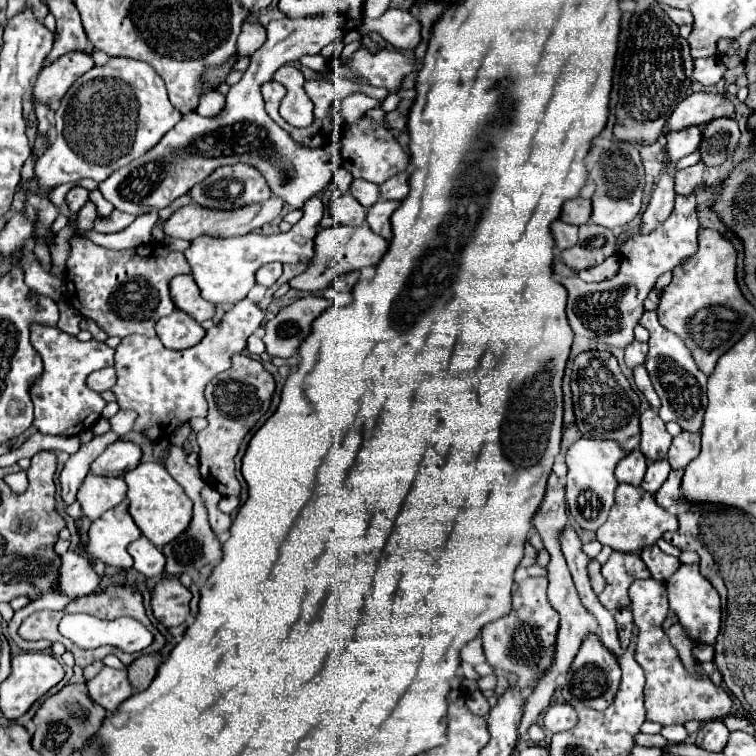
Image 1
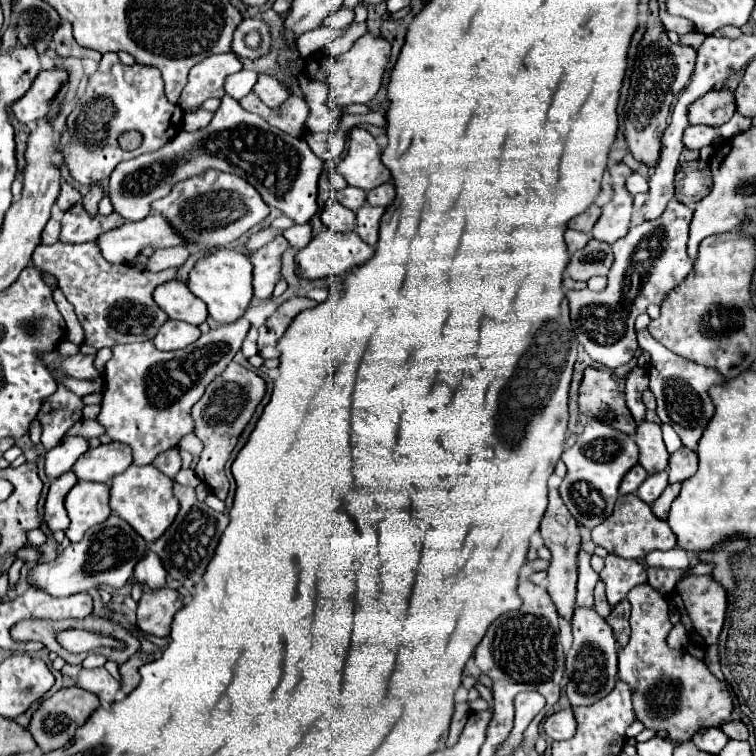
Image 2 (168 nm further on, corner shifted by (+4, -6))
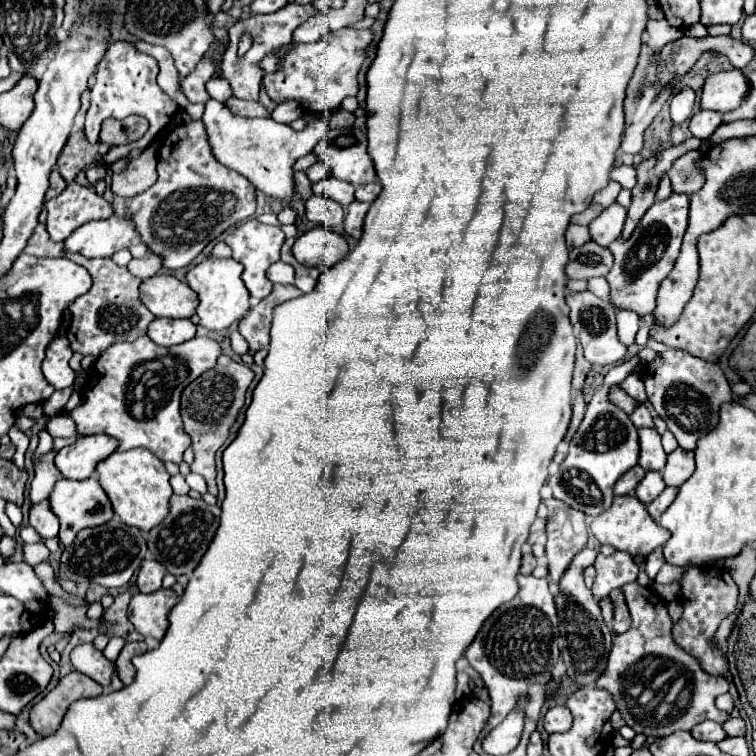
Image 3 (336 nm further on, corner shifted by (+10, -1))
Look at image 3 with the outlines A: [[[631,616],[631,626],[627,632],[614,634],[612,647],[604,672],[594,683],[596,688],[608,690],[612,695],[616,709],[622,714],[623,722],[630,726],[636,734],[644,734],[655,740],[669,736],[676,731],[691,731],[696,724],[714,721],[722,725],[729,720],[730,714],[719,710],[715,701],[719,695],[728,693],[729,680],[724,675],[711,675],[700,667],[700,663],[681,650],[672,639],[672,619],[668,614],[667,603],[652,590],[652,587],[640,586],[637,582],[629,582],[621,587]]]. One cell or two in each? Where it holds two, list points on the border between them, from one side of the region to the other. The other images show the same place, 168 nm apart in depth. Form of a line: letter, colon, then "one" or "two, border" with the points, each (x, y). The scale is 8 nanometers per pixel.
A: one

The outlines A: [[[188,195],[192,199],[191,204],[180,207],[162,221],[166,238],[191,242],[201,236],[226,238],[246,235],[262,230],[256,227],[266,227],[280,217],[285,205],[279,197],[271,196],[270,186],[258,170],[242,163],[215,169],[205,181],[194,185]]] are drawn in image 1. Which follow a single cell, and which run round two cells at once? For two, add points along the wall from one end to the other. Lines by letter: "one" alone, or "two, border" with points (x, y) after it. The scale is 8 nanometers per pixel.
A: two, border (270, 195), (261, 202), (247, 204), (233, 210), (214, 210), (195, 203), (191, 204)

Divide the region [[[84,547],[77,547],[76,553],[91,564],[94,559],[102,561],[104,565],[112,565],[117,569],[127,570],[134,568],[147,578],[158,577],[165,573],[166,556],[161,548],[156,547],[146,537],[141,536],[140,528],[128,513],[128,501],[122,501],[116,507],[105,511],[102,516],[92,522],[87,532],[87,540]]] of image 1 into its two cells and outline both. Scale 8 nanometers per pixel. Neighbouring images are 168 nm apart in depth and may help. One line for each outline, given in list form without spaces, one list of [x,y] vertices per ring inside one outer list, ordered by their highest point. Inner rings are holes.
[[[125,500],[92,522],[86,545],[77,547],[75,552],[91,564],[96,559],[104,565],[127,570],[134,563],[127,548],[140,537],[140,528],[128,513],[128,501]]]
[[[141,536],[131,543],[128,553],[132,556],[133,568],[147,578],[158,577],[165,573],[166,556],[161,548],[156,547],[146,537]]]

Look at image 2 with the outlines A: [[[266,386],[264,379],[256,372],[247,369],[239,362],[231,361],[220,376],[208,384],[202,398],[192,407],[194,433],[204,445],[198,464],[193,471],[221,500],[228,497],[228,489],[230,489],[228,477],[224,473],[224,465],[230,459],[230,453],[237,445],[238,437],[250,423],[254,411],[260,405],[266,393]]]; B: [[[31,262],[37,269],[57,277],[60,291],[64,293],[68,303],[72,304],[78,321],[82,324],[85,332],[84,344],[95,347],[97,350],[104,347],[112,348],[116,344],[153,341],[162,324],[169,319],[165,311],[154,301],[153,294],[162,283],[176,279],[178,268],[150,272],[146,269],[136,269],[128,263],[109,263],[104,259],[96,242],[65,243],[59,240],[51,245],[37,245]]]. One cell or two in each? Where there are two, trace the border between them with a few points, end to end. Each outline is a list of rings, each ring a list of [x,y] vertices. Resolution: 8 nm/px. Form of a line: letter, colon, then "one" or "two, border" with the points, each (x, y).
A: one
B: one

